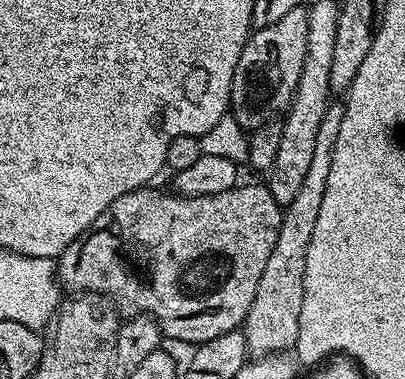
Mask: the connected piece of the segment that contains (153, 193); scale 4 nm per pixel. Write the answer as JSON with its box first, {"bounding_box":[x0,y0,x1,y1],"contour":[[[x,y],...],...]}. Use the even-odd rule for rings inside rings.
{"bounding_box":[56,183,284,345],"contour":[[[246,183],[235,185],[224,193],[215,195],[179,195],[173,190],[161,191],[158,185],[147,185],[138,191],[124,193],[124,197],[116,197],[96,221],[64,253],[56,260],[56,278],[63,288],[70,293],[85,293],[100,295],[109,299],[117,309],[119,316],[133,317],[135,315],[149,315],[155,319],[167,340],[179,339],[182,343],[197,345],[204,341],[212,341],[212,337],[220,337],[220,333],[239,330],[245,324],[248,309],[252,309],[252,301],[256,297],[256,285],[260,285],[260,277],[264,277],[264,265],[268,265],[268,257],[272,257],[272,249],[276,249],[276,237],[280,237],[280,221],[284,208],[278,204],[276,197],[272,197],[269,186],[262,183]]]}

